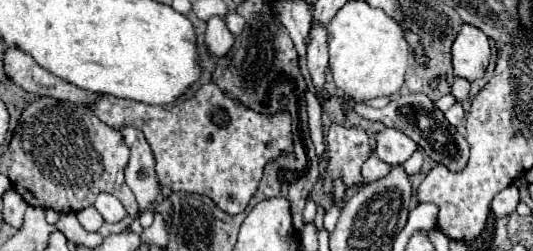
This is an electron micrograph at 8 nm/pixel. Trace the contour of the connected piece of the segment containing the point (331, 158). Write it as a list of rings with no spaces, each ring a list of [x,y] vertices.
[[[333,123],[325,137],[327,141],[327,169],[321,191],[333,197],[333,181],[341,179],[347,189],[363,185],[361,167],[371,155],[369,133],[361,127],[343,127]]]

